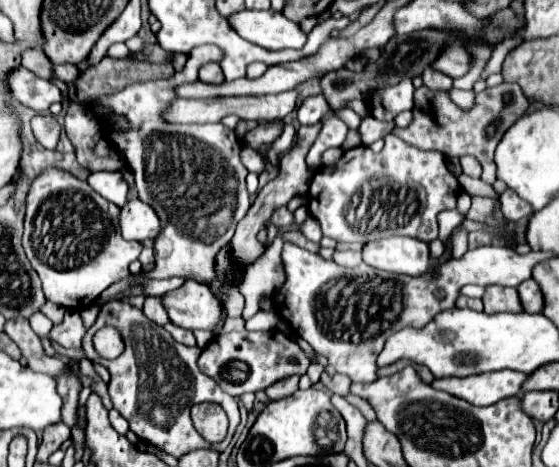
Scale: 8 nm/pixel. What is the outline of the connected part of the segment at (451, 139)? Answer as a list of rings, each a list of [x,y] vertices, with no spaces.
[[[499,84],[495,88],[485,88],[481,94],[475,96],[475,106],[471,112],[463,114],[445,92],[433,92],[425,86],[415,90],[415,106],[413,106],[413,122],[407,128],[395,128],[401,140],[421,150],[439,150],[447,158],[459,158],[463,154],[473,154],[479,158],[483,166],[481,180],[487,184],[495,182],[495,162],[493,152],[501,140],[501,136],[509,130],[509,126],[521,118],[529,108],[529,100],[525,98],[521,86],[517,84]]]

